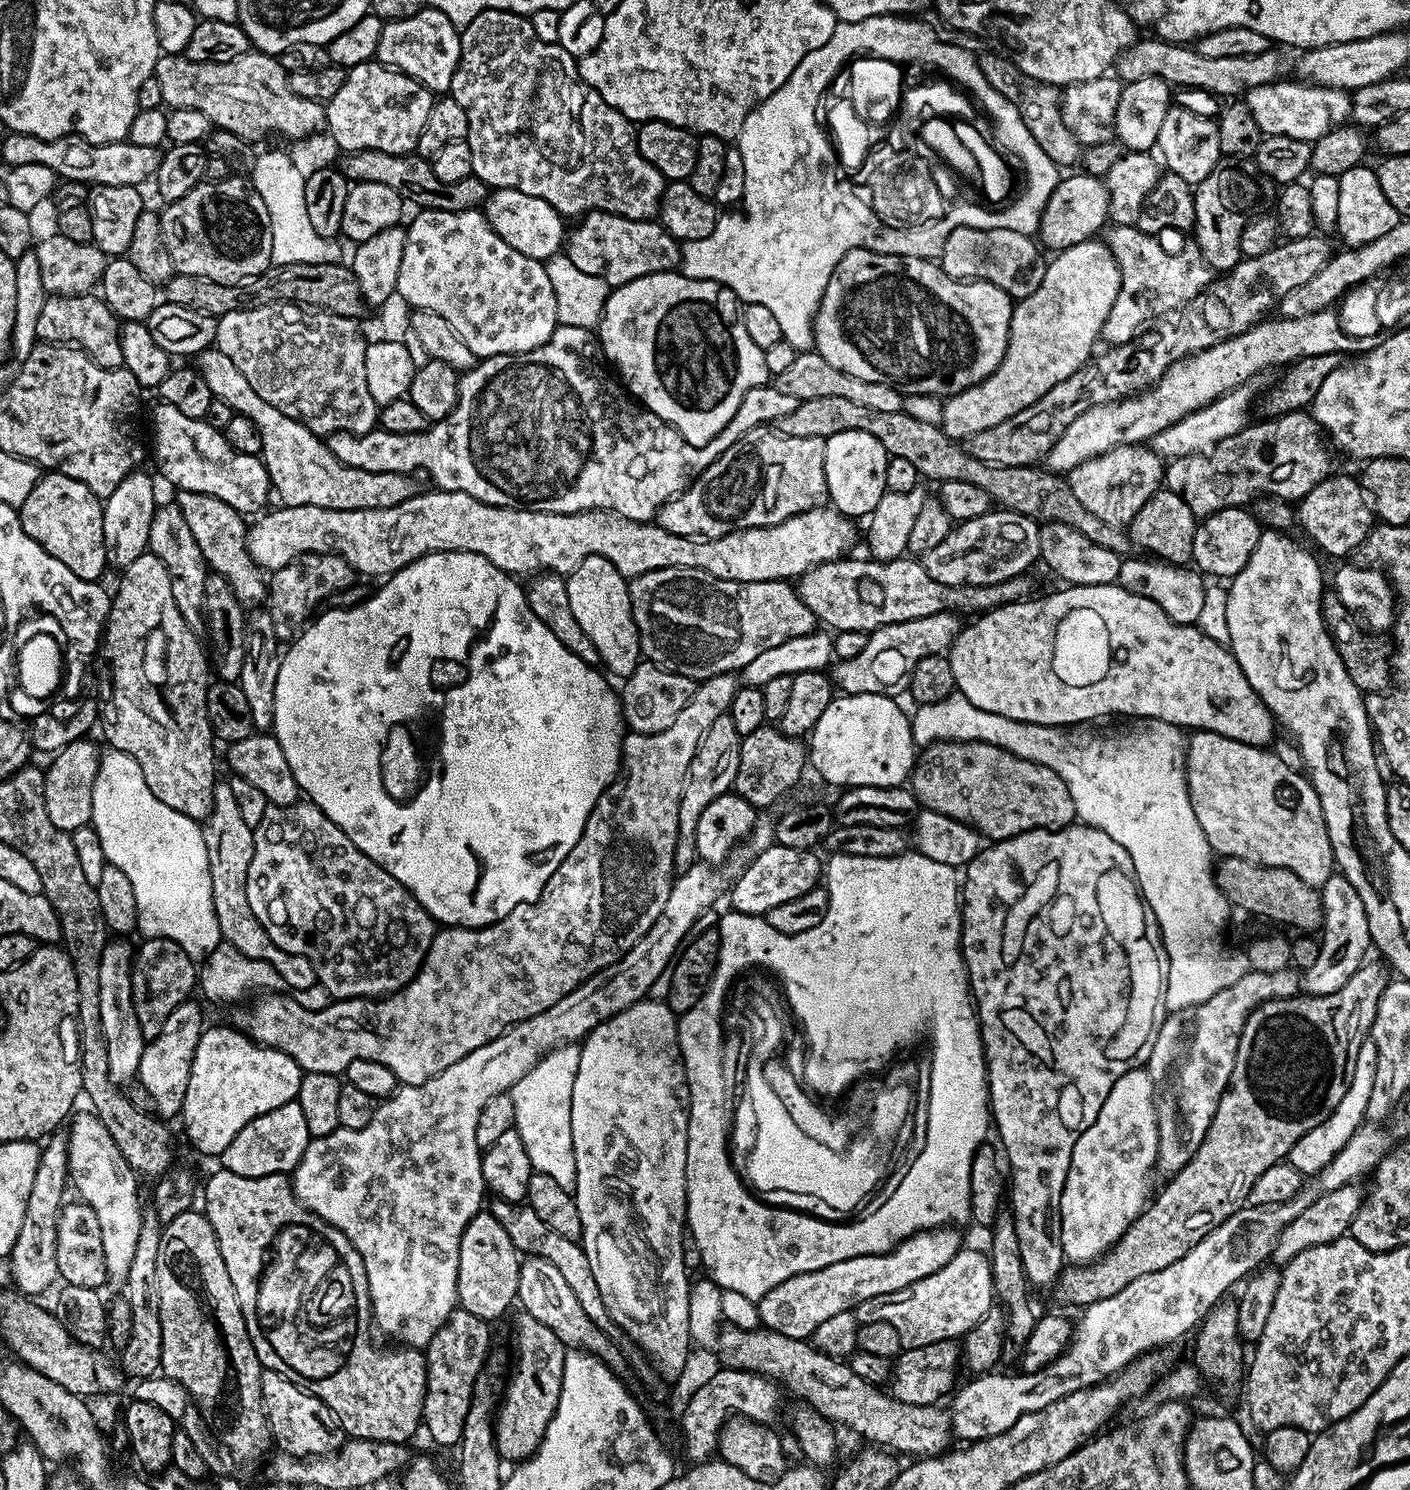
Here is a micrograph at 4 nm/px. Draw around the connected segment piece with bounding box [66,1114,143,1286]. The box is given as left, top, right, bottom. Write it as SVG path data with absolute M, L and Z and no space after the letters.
M95 1114L80 1116L71 1121L68 1137L68 1178L73 1189L80 1191L79 1199L94 1210L98 1230L102 1230L102 1254L106 1254L107 1283L123 1285L130 1274L130 1261L143 1224L140 1212L140 1184L138 1173L128 1165L122 1150L114 1142L110 1130Z

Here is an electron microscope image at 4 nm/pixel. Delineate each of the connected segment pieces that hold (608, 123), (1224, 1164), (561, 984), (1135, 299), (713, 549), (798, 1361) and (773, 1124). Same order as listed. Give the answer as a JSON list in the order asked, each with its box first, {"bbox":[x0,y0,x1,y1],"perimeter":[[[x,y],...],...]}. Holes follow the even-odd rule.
[{"bbox":[450,10,665,220],"perimeter":[[[486,10],[474,18],[465,26],[460,34],[460,65],[454,74],[454,82],[450,89],[451,96],[466,110],[466,122],[468,123],[468,135],[466,137],[472,155],[472,175],[477,176],[489,189],[509,188],[510,190],[522,190],[522,194],[534,194],[534,198],[542,198],[554,206],[560,215],[565,218],[579,218],[587,212],[609,212],[618,214],[622,218],[634,218],[635,220],[651,220],[659,217],[660,199],[664,193],[665,179],[642,154],[636,145],[636,134],[633,121],[618,110],[614,110],[606,102],[602,102],[602,94],[598,90],[588,87],[588,83],[580,76],[577,57],[571,56],[560,44],[542,42],[538,34],[534,34],[534,26],[527,16],[519,16],[506,10]]]},{"bbox":[1054,963,1390,1310],"perimeter":[[[1365,963],[1364,967],[1356,971],[1354,978],[1350,978],[1350,982],[1346,982],[1346,986],[1342,986],[1342,990],[1334,990],[1334,994],[1322,994],[1321,996],[1297,994],[1288,996],[1284,1000],[1271,1000],[1253,1010],[1250,1018],[1246,1018],[1246,1026],[1240,1029],[1238,1054],[1234,1058],[1234,1070],[1230,1074],[1230,1082],[1218,1102],[1218,1110],[1214,1110],[1214,1122],[1210,1122],[1210,1130],[1206,1130],[1206,1138],[1202,1142],[1202,1146],[1198,1148],[1198,1154],[1194,1154],[1194,1158],[1186,1166],[1182,1166],[1182,1170],[1171,1173],[1169,1180],[1172,1181],[1161,1192],[1159,1189],[1155,1193],[1154,1199],[1145,1208],[1144,1213],[1128,1227],[1126,1234],[1106,1255],[1095,1260],[1093,1264],[1072,1264],[1065,1267],[1060,1274],[1060,1279],[1054,1285],[1056,1296],[1062,1303],[1073,1304],[1076,1310],[1083,1310],[1089,1304],[1102,1302],[1102,1298],[1114,1298],[1114,1294],[1118,1294],[1118,1290],[1130,1286],[1130,1282],[1143,1278],[1146,1274],[1154,1274],[1154,1270],[1162,1270],[1165,1266],[1171,1266],[1173,1262],[1178,1262],[1178,1258],[1182,1258],[1182,1254],[1186,1254],[1186,1250],[1194,1250],[1194,1246],[1198,1246],[1198,1242],[1202,1242],[1202,1238],[1206,1238],[1206,1234],[1210,1234],[1212,1230],[1222,1226],[1222,1222],[1225,1222],[1226,1218],[1230,1218],[1240,1208],[1245,1207],[1254,1182],[1258,1182],[1258,1178],[1262,1178],[1262,1174],[1266,1174],[1266,1170],[1270,1170],[1270,1166],[1287,1161],[1294,1142],[1298,1142],[1298,1138],[1302,1138],[1302,1134],[1310,1134],[1310,1130],[1314,1130],[1314,1126],[1322,1126],[1322,1122],[1326,1122],[1326,1118],[1330,1118],[1330,1114],[1334,1114],[1334,1106],[1338,1106],[1338,1102],[1342,1102],[1342,1094],[1346,1094],[1348,1089],[1352,1057],[1355,1056],[1358,1046],[1362,1046],[1362,1042],[1371,1033],[1374,1014],[1378,1014],[1378,998],[1382,998],[1382,990],[1388,985],[1390,979],[1389,973],[1379,963],[1377,964]]]},{"bbox":[234,674,737,1085],"perimeter":[[[732,674],[715,676],[705,680],[697,687],[696,693],[690,698],[690,702],[686,702],[686,706],[682,706],[682,710],[676,715],[672,725],[666,726],[666,730],[658,730],[658,734],[638,734],[629,731],[625,735],[620,775],[600,795],[590,818],[586,822],[586,826],[582,830],[582,838],[578,838],[574,850],[570,850],[570,854],[566,854],[562,866],[558,866],[558,870],[554,870],[554,874],[546,882],[542,894],[533,904],[518,906],[510,914],[506,914],[506,918],[502,918],[497,924],[491,924],[485,928],[441,927],[432,940],[430,950],[426,954],[418,974],[400,992],[394,992],[392,995],[383,998],[333,999],[326,1007],[317,1012],[306,1010],[306,1006],[299,1004],[295,995],[292,994],[287,994],[288,996],[260,996],[245,1012],[237,1014],[236,1021],[234,1021],[235,1027],[241,1032],[248,1033],[256,1043],[263,1044],[266,1048],[282,1050],[282,1054],[294,1058],[294,1062],[298,1062],[298,1066],[304,1072],[342,1074],[346,1070],[346,1066],[350,1066],[350,1062],[354,1062],[358,1058],[370,1058],[370,1062],[382,1062],[382,1066],[394,1070],[397,1081],[401,1085],[405,1085],[421,1084],[430,1078],[434,1078],[434,1074],[442,1074],[442,1070],[446,1070],[446,1066],[454,1066],[454,1062],[466,1058],[466,1054],[478,1050],[478,1046],[486,1046],[486,1042],[498,1038],[518,1022],[522,1022],[526,1018],[534,1018],[534,1014],[542,1014],[542,1010],[550,1010],[550,1006],[554,1006],[554,1002],[566,998],[566,994],[570,994],[570,990],[582,986],[582,982],[586,982],[586,978],[590,978],[598,970],[618,962],[618,958],[622,958],[622,954],[626,954],[626,950],[630,950],[630,946],[634,946],[634,942],[638,942],[638,938],[642,938],[642,934],[646,934],[646,930],[650,930],[650,926],[654,926],[654,922],[662,914],[662,906],[666,906],[666,898],[670,898],[674,873],[677,871],[676,847],[680,837],[678,806],[682,802],[684,781],[688,778],[690,762],[694,758],[706,730],[710,730],[710,725],[714,723],[714,718],[727,713],[737,687],[737,677]]]},{"bbox":[1100,224,1214,345],"perimeter":[[[1112,224],[1107,232],[1107,246],[1118,262],[1120,289],[1100,331],[1100,340],[1106,342],[1105,345],[1131,344],[1145,326],[1190,302],[1214,279],[1212,269],[1195,246],[1188,246],[1175,256],[1159,244],[1155,235],[1143,233],[1131,224]]]},{"bbox":[248,491,856,582],"perimeter":[[[421,491],[398,506],[386,506],[378,510],[330,510],[322,506],[276,506],[273,512],[265,511],[256,525],[248,528],[250,558],[262,570],[275,570],[294,562],[311,552],[334,552],[349,564],[361,577],[380,576],[387,578],[392,573],[410,566],[418,558],[435,552],[469,552],[482,554],[498,570],[517,578],[528,578],[537,573],[567,574],[591,556],[601,556],[610,562],[626,578],[641,576],[650,570],[663,568],[693,568],[702,570],[719,580],[734,582],[766,582],[799,578],[814,566],[841,559],[856,540],[856,528],[849,517],[831,506],[806,510],[765,528],[747,528],[731,532],[722,538],[706,540],[691,536],[679,536],[662,530],[655,522],[622,518],[613,512],[575,512],[554,514],[529,508],[503,508],[478,502],[470,494],[461,492]]]},{"bbox":[714,1326,954,1458],"perimeter":[[[724,1326],[720,1329],[714,1348],[720,1351],[719,1363],[723,1367],[767,1376],[785,1389],[797,1392],[807,1407],[818,1410],[818,1414],[841,1429],[849,1428],[865,1436],[868,1439],[865,1441],[885,1449],[905,1452],[908,1458],[941,1455],[951,1445],[948,1443],[954,1440],[952,1418],[947,1407],[940,1404],[914,1406],[896,1400],[883,1387],[858,1378],[851,1363],[827,1356],[808,1340],[786,1338],[786,1334],[771,1332],[763,1326],[754,1329]]]},{"bbox":[678,850,992,1302],"perimeter":[[[907,850],[898,853],[892,857],[859,857],[858,854],[832,854],[826,860],[826,887],[828,889],[828,897],[830,898],[830,906],[826,910],[826,918],[823,918],[823,923],[807,935],[803,934],[782,934],[778,930],[774,930],[774,926],[770,924],[768,919],[763,916],[751,916],[750,914],[742,914],[735,910],[728,910],[728,913],[721,918],[718,923],[718,931],[720,934],[720,949],[718,950],[718,962],[716,969],[712,975],[710,986],[702,994],[702,998],[690,1011],[683,1013],[678,1020],[678,1038],[680,1039],[680,1058],[684,1061],[684,1077],[688,1083],[688,1137],[686,1138],[686,1202],[688,1203],[688,1223],[687,1231],[690,1233],[690,1240],[694,1243],[694,1251],[702,1254],[703,1271],[716,1283],[722,1290],[734,1290],[739,1294],[744,1294],[746,1298],[750,1298],[755,1302],[760,1301],[763,1296],[770,1294],[770,1290],[774,1290],[774,1286],[778,1286],[782,1282],[786,1282],[786,1278],[794,1278],[794,1274],[806,1274],[810,1270],[822,1270],[822,1266],[834,1266],[834,1262],[846,1262],[850,1258],[858,1258],[859,1256],[869,1256],[870,1254],[882,1254],[889,1252],[891,1248],[897,1248],[906,1238],[910,1238],[919,1232],[927,1232],[929,1228],[943,1228],[945,1226],[961,1226],[960,1224],[969,1223],[972,1214],[972,1163],[974,1156],[981,1144],[985,1143],[990,1136],[990,1121],[992,1120],[992,1109],[988,1103],[988,1068],[984,1064],[984,1043],[980,1037],[980,1022],[976,1015],[976,1006],[972,999],[972,987],[968,985],[968,967],[964,965],[964,950],[960,946],[960,930],[962,927],[962,880],[958,875],[957,869],[946,866],[942,862],[934,862],[934,858],[926,858],[920,852],[915,850]],[[750,1028],[754,1028],[764,1040],[760,1040],[760,1046],[770,1046],[774,1044],[774,1048],[782,1050],[782,1040],[784,1040],[784,1048],[792,1048],[800,1070],[802,1070],[802,1082],[804,1086],[812,1086],[816,1092],[828,1092],[828,1112],[830,1112],[830,1122],[834,1122],[832,1126],[836,1126],[840,1120],[840,1128],[836,1128],[836,1132],[840,1134],[832,1134],[832,1150],[826,1150],[824,1146],[816,1146],[814,1142],[810,1142],[808,1138],[802,1138],[802,1134],[796,1130],[796,1126],[788,1120],[786,1114],[796,1114],[796,1110],[800,1110],[800,1104],[794,1102],[792,1104],[792,1112],[784,1112],[782,1104],[778,1100],[778,1094],[786,1096],[786,1094],[796,1094],[798,1100],[798,1092],[778,1092],[778,1084],[788,1084],[792,1088],[792,1070],[788,1066],[788,1062],[784,1060],[784,1056],[770,1056],[770,1060],[762,1060],[762,1062],[743,1062],[750,1056]],[[926,1030],[932,1030],[934,1034],[934,1046],[936,1046],[936,1084],[932,1086],[932,1094],[926,1094],[920,1090],[920,1082],[930,1082],[930,1076],[920,1076],[920,1052],[906,1052],[906,1048],[898,1048],[908,1044],[910,1040],[914,1040],[916,1036],[924,1034]],[[926,1110],[932,1110],[932,1118],[930,1118],[930,1128],[922,1126],[922,1116]],[[844,1148],[850,1148],[852,1154],[844,1154],[838,1152]]]}]

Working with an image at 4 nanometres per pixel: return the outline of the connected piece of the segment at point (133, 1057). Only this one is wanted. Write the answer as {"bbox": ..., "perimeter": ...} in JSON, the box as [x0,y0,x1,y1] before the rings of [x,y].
{"bbox":[98,938,146,1086],"perimeter":[[[124,938],[109,939],[107,946],[102,950],[98,977],[98,1014],[102,1018],[102,1034],[106,1034],[106,1055],[110,1062],[110,1078],[119,1086],[126,1086],[137,1079],[142,1050],[146,1043],[142,1034],[142,1026],[138,1026],[138,1014],[134,1014],[134,994],[132,993],[132,962],[134,959],[133,945],[128,945]]]}

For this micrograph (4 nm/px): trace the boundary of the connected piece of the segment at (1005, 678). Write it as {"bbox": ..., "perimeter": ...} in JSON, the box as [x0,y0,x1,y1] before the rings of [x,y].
{"bbox":[946,583,1278,748],"perimeter":[[[1119,583],[1102,586],[1061,587],[1061,592],[1052,592],[1049,596],[1037,595],[1035,598],[1020,600],[1016,604],[1004,604],[990,612],[977,615],[973,624],[968,623],[961,629],[952,647],[946,655],[950,662],[950,670],[954,674],[955,691],[962,693],[978,710],[990,710],[990,714],[1002,714],[1005,718],[1014,718],[1017,722],[1034,722],[1038,726],[1054,726],[1068,728],[1072,724],[1084,724],[1087,720],[1096,720],[1099,716],[1140,716],[1144,720],[1161,720],[1185,730],[1213,732],[1226,738],[1234,738],[1238,742],[1246,742],[1255,748],[1271,745],[1272,735],[1278,732],[1278,724],[1272,712],[1262,702],[1262,698],[1246,682],[1246,674],[1242,674],[1242,666],[1233,658],[1225,645],[1214,642],[1214,638],[1206,635],[1201,628],[1191,624],[1175,624],[1168,615],[1150,598],[1142,598],[1138,594],[1130,594],[1130,590],[1120,587]]]}

